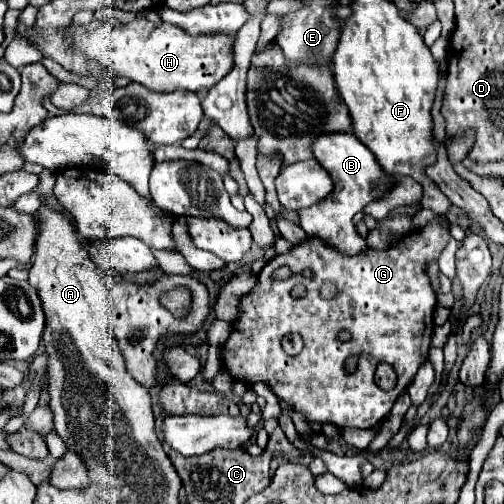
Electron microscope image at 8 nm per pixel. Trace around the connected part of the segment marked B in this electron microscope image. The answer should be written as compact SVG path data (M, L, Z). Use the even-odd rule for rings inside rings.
M353 133L319 135L311 143L311 153L323 167L327 167L329 175L333 177L335 189L323 203L317 203L309 209L297 209L299 225L305 229L305 233L309 237L319 237L323 243L335 247L343 255L361 253L367 248L367 243L358 234L353 217L355 213L363 211L365 205L373 203L375 199L379 199L387 193L387 185L385 185L387 173L379 167L379 163L371 155L371 151L367 151L367 147L363 147L363 143L359 143L359 139L355 139ZM371 183L379 185L377 191L371 191Z

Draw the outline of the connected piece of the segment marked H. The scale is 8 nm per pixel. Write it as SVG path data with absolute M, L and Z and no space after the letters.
M143 17L125 25L119 19L91 21L85 27L71 25L67 31L83 55L153 91L187 89L201 93L219 83L233 67L233 35L189 35L179 25L167 21L155 25Z

